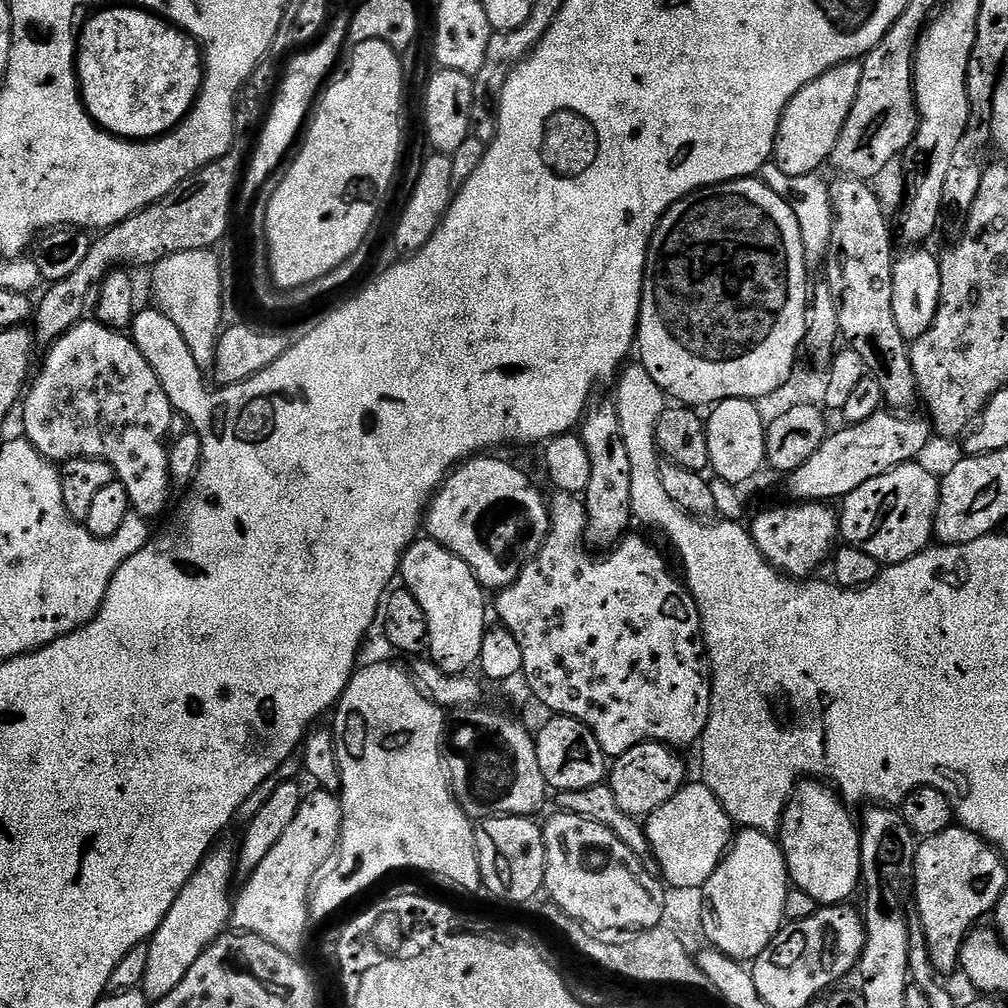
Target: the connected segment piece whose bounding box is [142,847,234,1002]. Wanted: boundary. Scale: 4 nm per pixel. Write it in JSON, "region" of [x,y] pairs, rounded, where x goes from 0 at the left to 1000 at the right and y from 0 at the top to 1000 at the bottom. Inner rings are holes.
{"region":[[[215,840],[203,849],[198,861],[181,879],[177,891],[173,891],[173,899],[169,899],[169,907],[161,911],[161,919],[146,934],[149,951],[145,954],[145,970],[141,983],[148,993],[154,994],[165,990],[181,970],[185,970],[185,962],[196,954],[196,950],[217,929],[221,929],[230,911],[232,896],[232,880],[230,881],[230,865],[232,869],[232,849],[224,842]]]}

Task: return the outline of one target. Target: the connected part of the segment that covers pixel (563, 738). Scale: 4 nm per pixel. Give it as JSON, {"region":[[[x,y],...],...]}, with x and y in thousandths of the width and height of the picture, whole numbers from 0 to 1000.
{"region":[[[549,709],[531,727],[532,751],[534,760],[540,769],[540,776],[545,783],[552,786],[565,784],[581,784],[590,778],[600,777],[605,765],[597,740],[593,740],[593,732],[576,714],[564,710]]]}

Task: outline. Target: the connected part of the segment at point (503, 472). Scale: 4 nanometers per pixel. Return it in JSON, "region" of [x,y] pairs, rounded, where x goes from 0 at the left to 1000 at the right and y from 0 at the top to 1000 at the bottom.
{"region":[[[477,450],[468,453],[466,456],[459,457],[455,462],[448,465],[440,474],[440,479],[437,481],[436,488],[432,489],[429,494],[428,500],[425,501],[423,509],[423,528],[428,535],[433,536],[442,546],[449,548],[451,552],[456,552],[459,556],[464,559],[468,568],[474,573],[474,577],[479,579],[481,584],[484,585],[495,585],[498,583],[505,583],[511,575],[516,572],[520,563],[524,561],[526,557],[533,550],[536,549],[536,544],[540,541],[540,536],[544,532],[544,528],[548,524],[548,514],[546,511],[546,500],[540,492],[531,484],[530,481],[524,477],[524,472],[516,464],[511,464],[508,460],[503,460],[500,456],[491,456],[491,451],[488,450]]]}

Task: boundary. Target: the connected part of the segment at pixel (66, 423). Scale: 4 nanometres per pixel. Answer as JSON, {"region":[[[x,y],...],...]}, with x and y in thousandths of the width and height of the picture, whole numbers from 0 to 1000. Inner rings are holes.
{"region":[[[94,315],[80,317],[64,333],[59,333],[47,349],[48,354],[45,355],[40,370],[38,365],[22,397],[23,436],[29,437],[38,450],[53,458],[105,458],[114,466],[119,480],[125,482],[131,507],[148,518],[154,517],[154,512],[159,512],[166,506],[167,495],[173,489],[169,470],[169,444],[165,439],[168,436],[167,428],[171,425],[173,406],[169,395],[165,395],[165,387],[161,387],[161,379],[157,379],[157,371],[147,362],[145,355],[141,355],[131,336],[122,328],[106,325]]]}

